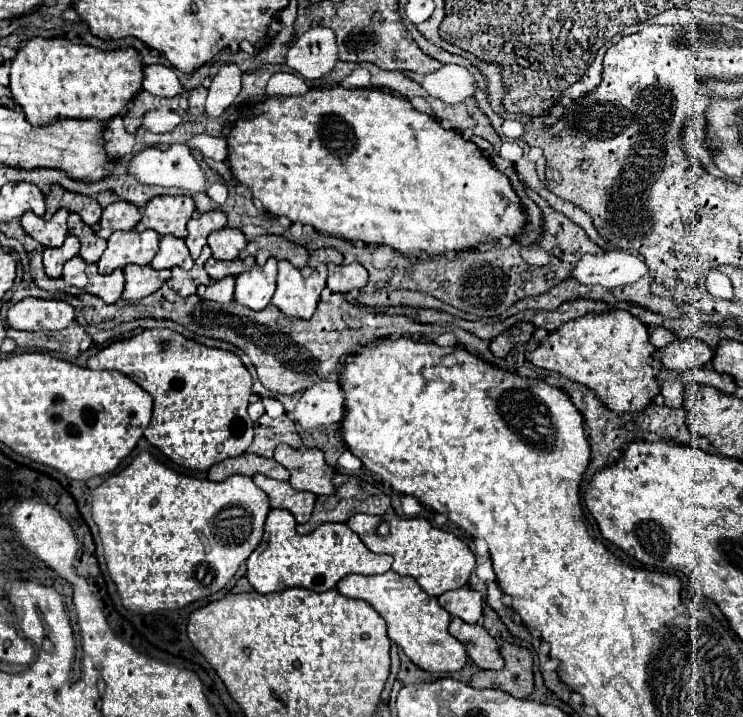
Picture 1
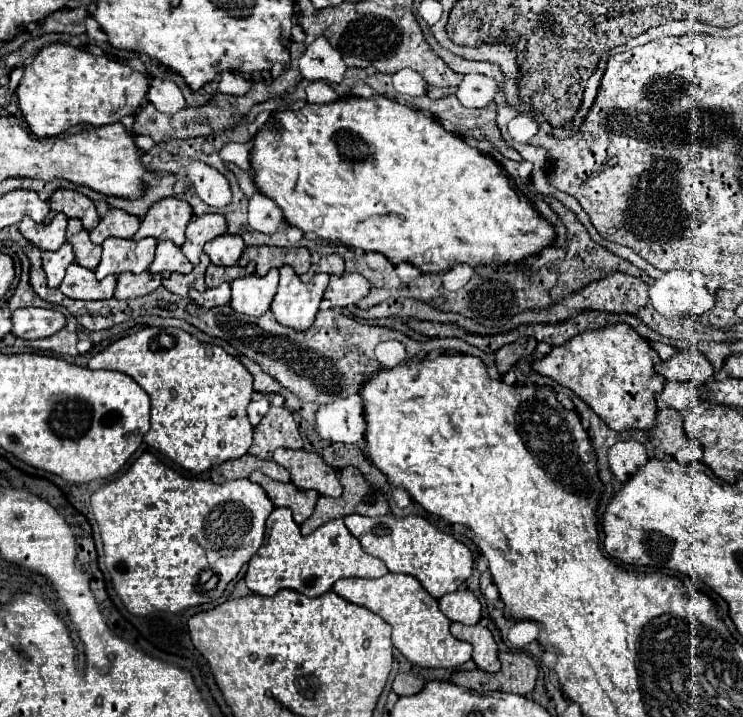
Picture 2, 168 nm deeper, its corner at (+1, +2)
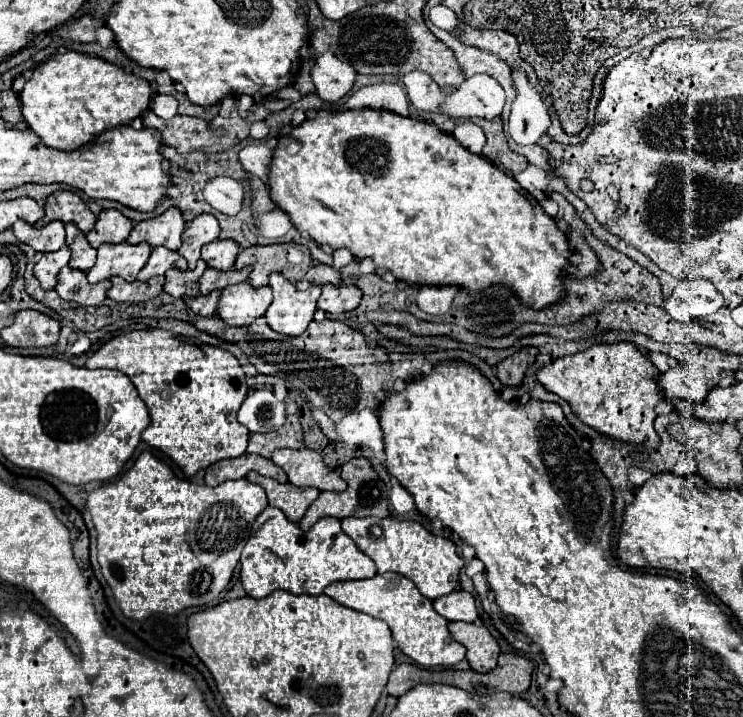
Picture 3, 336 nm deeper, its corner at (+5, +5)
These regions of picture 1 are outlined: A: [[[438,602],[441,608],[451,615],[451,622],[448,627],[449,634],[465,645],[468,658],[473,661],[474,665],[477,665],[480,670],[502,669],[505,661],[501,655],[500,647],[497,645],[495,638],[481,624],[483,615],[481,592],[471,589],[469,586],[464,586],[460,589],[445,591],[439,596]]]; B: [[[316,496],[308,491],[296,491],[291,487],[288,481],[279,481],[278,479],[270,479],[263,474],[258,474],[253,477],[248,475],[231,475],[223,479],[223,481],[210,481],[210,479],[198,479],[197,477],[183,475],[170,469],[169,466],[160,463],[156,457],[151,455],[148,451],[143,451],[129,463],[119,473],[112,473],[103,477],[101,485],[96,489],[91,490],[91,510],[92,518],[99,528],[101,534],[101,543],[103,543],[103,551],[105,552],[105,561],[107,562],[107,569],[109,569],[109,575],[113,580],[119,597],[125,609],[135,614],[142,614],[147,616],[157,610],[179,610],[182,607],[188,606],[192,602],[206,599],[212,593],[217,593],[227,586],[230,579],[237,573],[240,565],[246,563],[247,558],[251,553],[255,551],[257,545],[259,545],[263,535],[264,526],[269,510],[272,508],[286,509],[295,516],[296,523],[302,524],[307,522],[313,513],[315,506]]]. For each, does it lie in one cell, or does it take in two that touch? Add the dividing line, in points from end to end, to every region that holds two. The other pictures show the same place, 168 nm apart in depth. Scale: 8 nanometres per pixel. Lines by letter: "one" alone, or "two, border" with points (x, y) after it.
A: two, border (451, 618), (457, 617), (467, 622), (480, 623)
B: two, border (252, 477), (253, 482), (266, 495), (268, 503), (272, 507)

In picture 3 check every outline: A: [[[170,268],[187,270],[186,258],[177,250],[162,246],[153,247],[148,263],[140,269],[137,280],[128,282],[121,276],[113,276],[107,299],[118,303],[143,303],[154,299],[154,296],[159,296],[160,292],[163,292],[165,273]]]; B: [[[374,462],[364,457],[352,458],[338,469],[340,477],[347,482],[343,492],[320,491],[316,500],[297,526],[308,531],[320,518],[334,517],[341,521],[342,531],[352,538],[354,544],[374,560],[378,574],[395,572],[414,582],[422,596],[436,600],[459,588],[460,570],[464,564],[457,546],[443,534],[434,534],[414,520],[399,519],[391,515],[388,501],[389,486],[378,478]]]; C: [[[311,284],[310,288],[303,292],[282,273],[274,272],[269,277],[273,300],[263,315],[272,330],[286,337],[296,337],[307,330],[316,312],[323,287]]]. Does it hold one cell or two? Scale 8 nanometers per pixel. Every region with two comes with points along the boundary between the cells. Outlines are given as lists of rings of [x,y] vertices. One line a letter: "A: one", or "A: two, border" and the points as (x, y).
A: two, border (164, 275), (156, 274), (147, 280), (137, 279)
B: two, border (390, 515), (383, 517), (349, 516), (343, 517), (340, 520)
C: one

